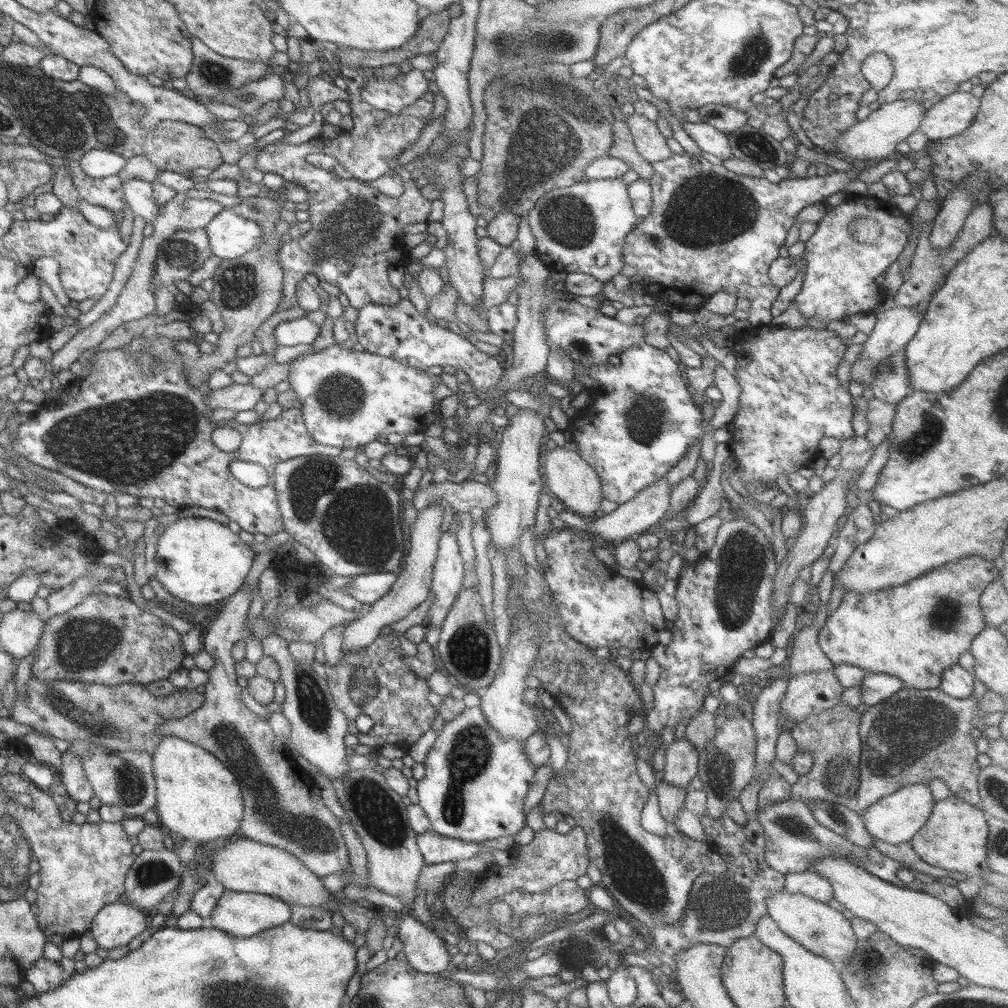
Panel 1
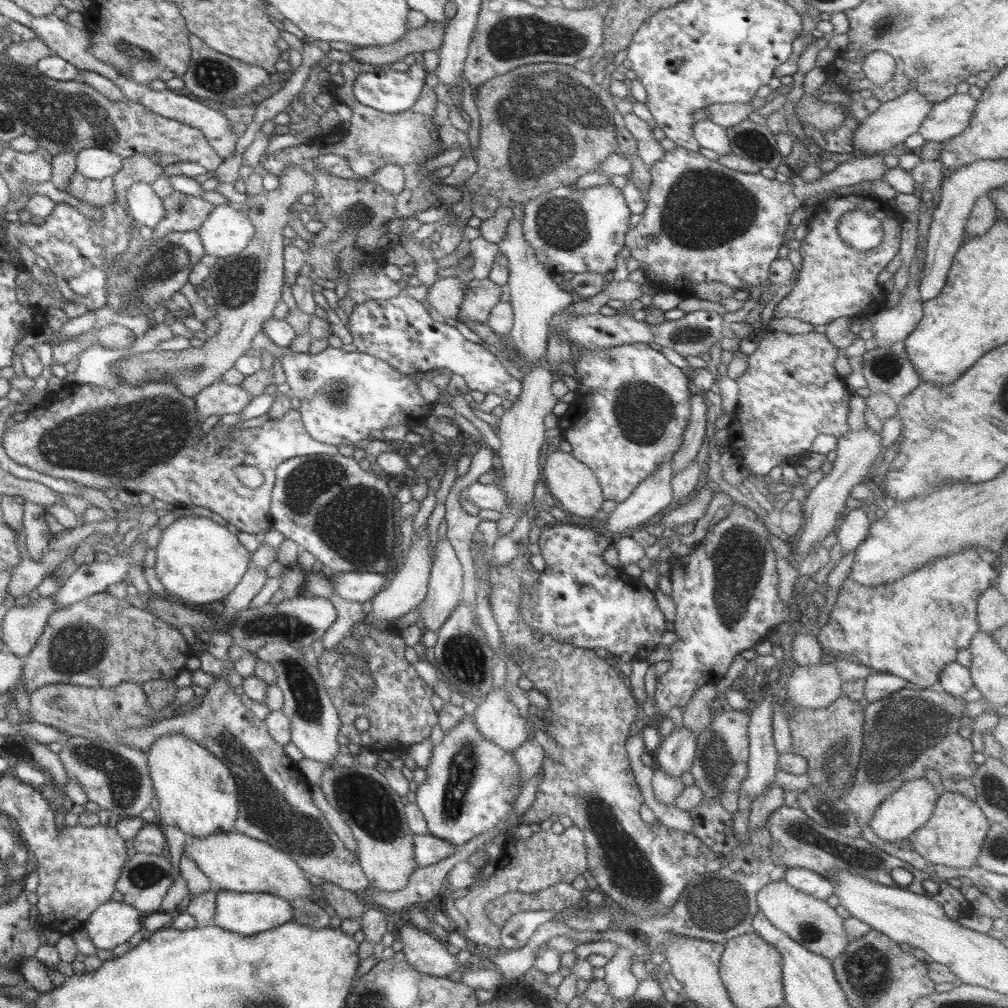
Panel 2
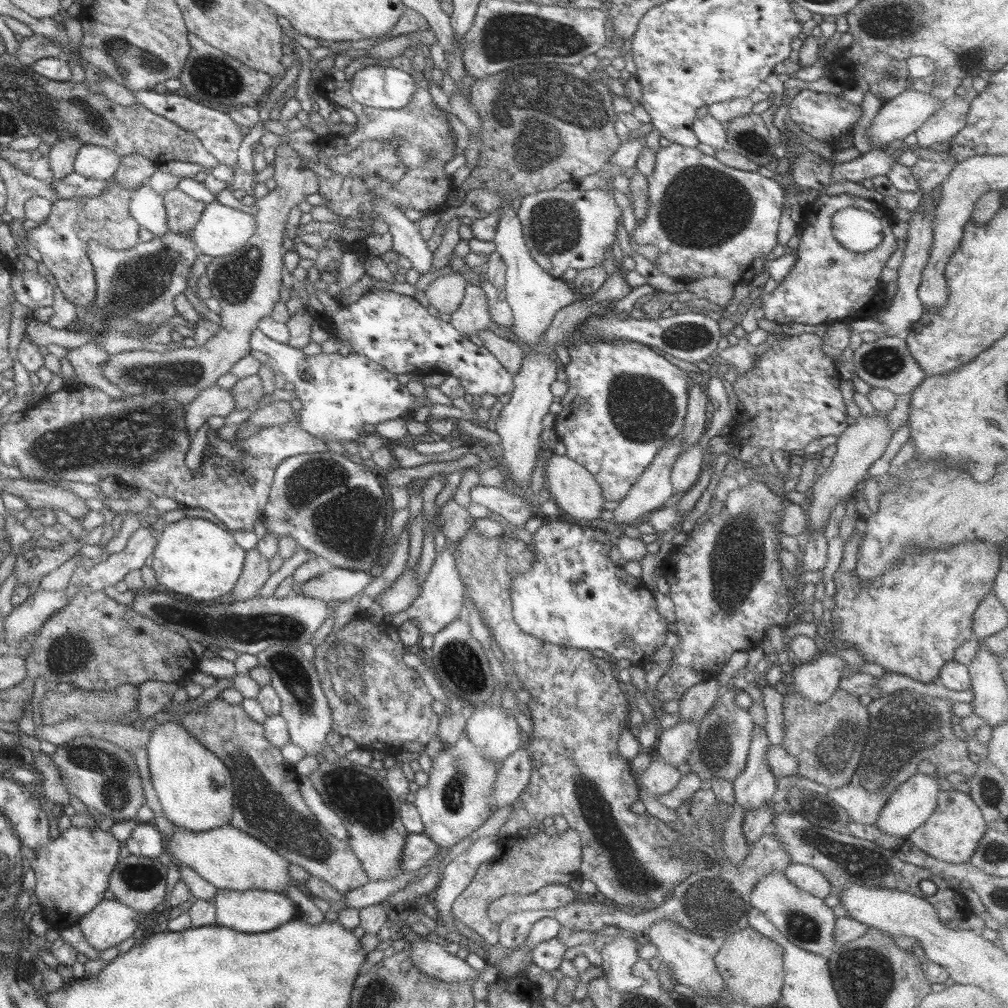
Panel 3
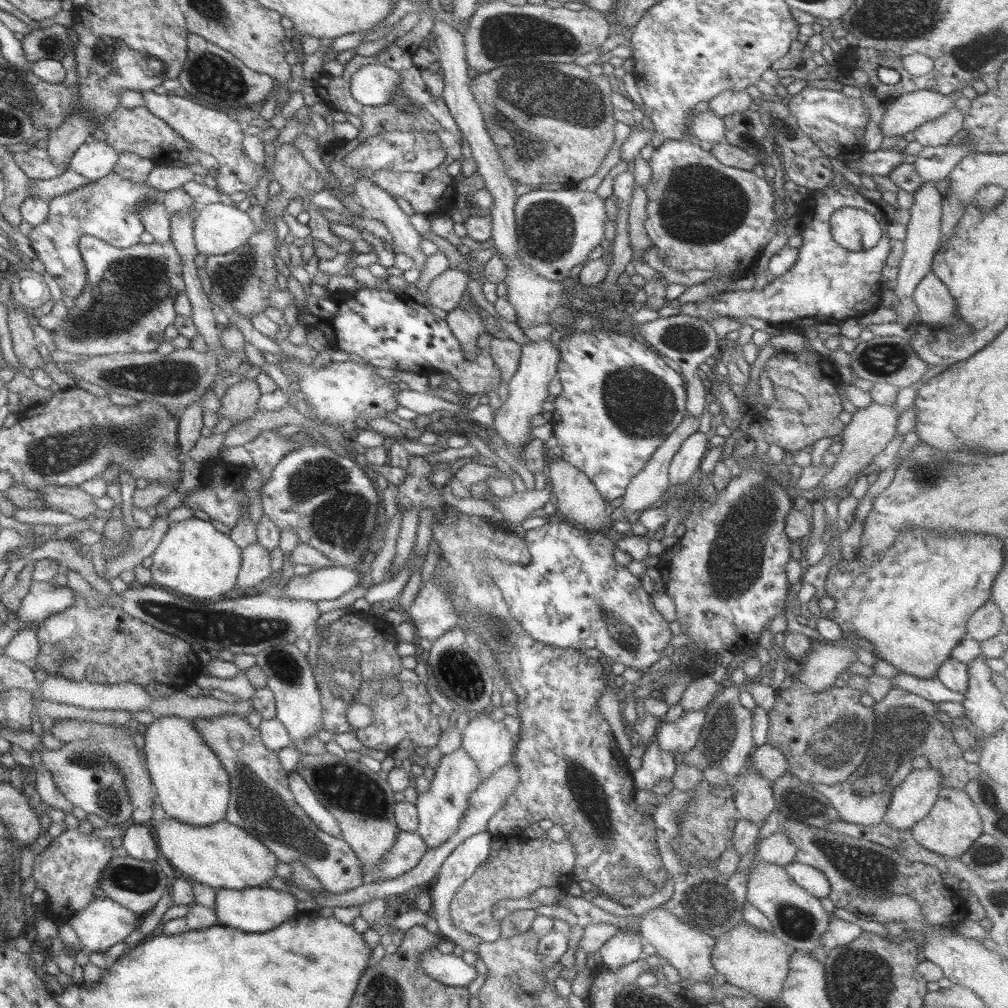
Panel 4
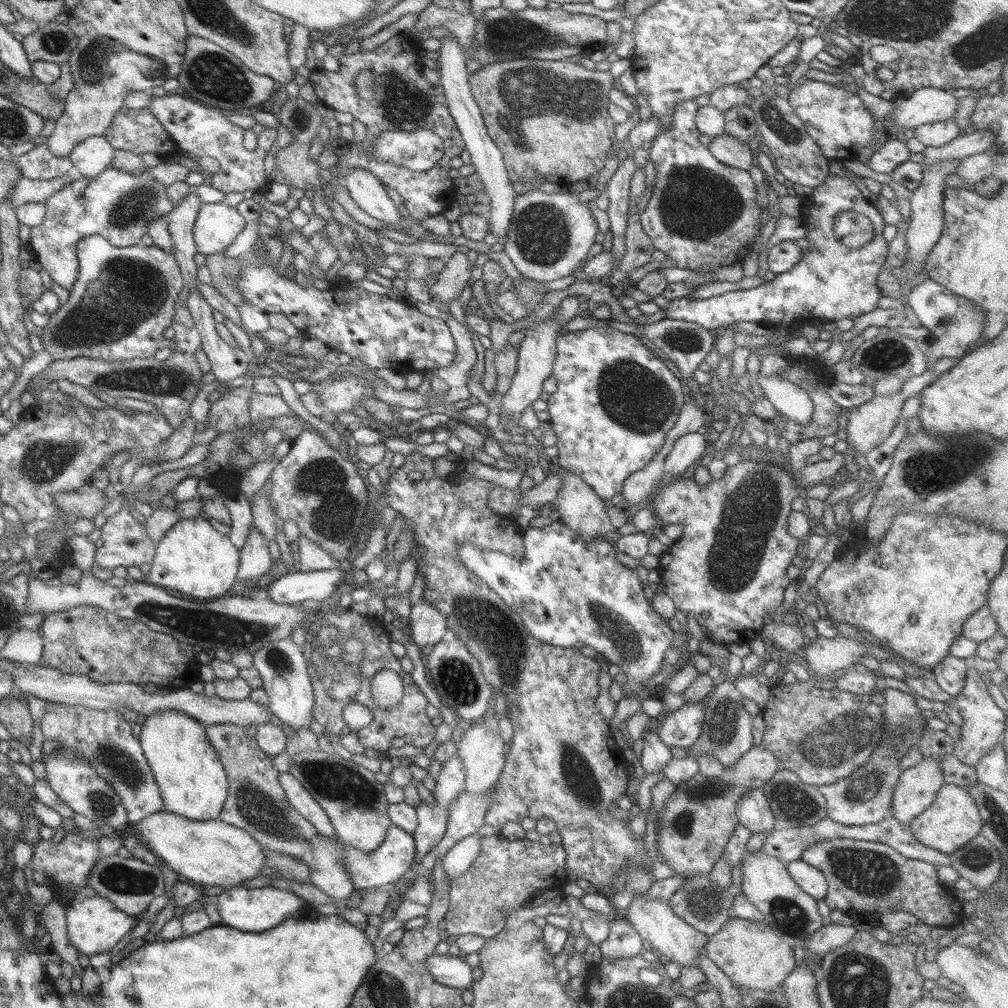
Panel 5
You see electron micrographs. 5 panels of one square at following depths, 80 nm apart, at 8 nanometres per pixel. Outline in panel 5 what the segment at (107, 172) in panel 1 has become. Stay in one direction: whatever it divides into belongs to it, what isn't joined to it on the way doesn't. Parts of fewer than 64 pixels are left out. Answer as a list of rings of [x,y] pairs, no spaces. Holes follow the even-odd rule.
[[[103,136],[85,138],[69,153],[74,175],[93,178],[109,167],[114,149]]]

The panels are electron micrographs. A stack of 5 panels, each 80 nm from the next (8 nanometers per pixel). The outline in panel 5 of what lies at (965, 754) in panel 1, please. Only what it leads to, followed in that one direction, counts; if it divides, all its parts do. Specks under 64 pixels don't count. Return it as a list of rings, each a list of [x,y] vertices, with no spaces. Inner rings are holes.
[[[886,689],[882,695],[882,733],[869,760],[846,778],[817,787],[826,802],[826,817],[842,825],[875,824],[890,816],[892,790],[902,772],[897,765],[908,748],[919,750],[923,759],[933,759],[939,763],[943,784],[965,788],[976,782],[974,768],[959,763],[955,758],[951,737],[944,730],[926,729],[926,718],[919,713],[911,696],[893,689]]]

